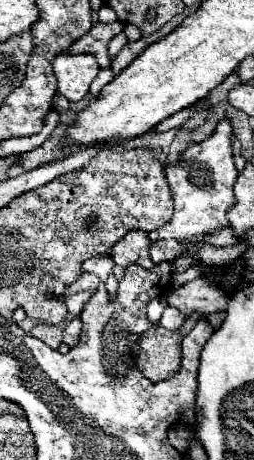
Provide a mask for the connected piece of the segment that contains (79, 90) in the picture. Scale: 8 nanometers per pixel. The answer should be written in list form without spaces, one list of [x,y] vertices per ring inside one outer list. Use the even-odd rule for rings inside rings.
[[[57,55],[53,61],[57,93],[69,101],[81,101],[89,93],[91,81],[99,73],[95,55]]]

